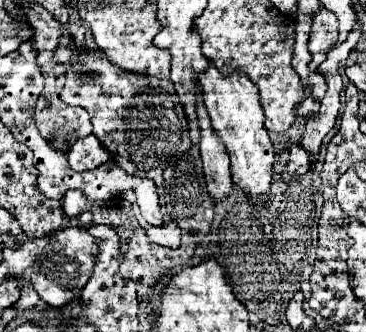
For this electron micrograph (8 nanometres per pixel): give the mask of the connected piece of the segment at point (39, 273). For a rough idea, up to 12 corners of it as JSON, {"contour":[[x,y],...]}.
{"contour":[[87,228],[43,236],[27,284],[49,306],[81,294],[97,256]]}

